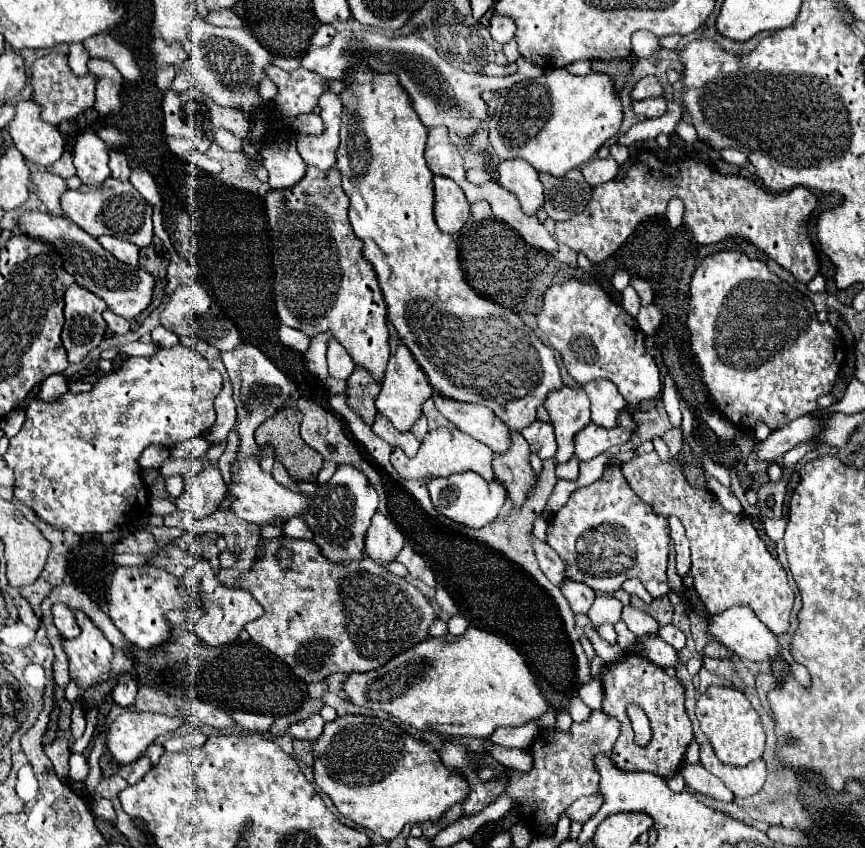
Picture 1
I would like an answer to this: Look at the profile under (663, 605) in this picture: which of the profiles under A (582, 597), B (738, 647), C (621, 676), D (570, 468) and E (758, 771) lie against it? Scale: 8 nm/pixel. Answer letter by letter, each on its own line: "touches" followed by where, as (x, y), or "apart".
A: apart
B: apart
C: apart
D: apart
E: apart

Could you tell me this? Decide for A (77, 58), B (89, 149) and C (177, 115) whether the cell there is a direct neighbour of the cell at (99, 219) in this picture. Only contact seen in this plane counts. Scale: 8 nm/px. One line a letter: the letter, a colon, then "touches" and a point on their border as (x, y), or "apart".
A: apart
B: touches (96, 184)
C: apart

